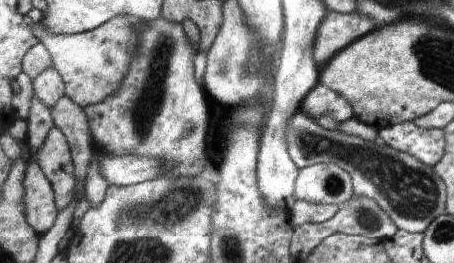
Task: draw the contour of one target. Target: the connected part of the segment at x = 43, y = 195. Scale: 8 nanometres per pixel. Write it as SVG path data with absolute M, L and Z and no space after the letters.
M34 160L28 164L22 184L24 187L22 203L27 222L41 237L54 227L55 220L58 219L53 186Z

